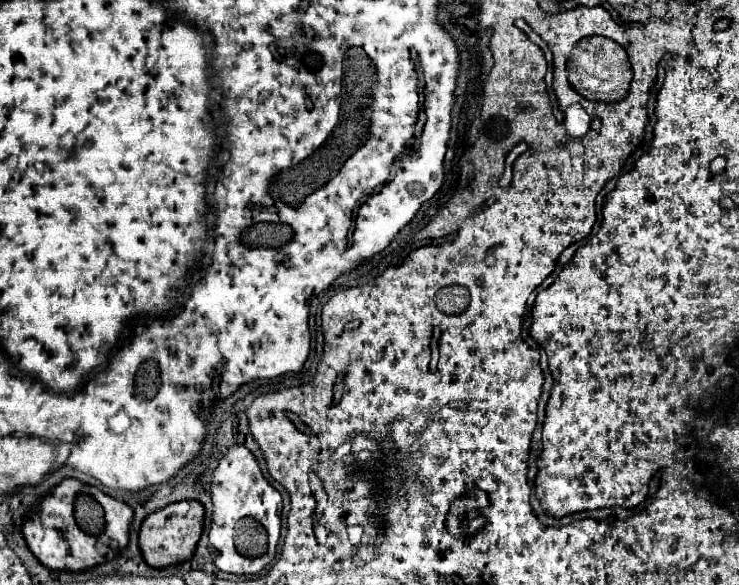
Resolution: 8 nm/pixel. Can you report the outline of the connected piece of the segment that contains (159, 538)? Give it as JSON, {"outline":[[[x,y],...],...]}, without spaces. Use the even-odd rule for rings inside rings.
{"outline":[[[200,501],[172,503],[152,515],[148,515],[140,529],[140,549],[146,563],[154,569],[166,569],[192,559],[196,543],[204,527],[204,507]]]}

